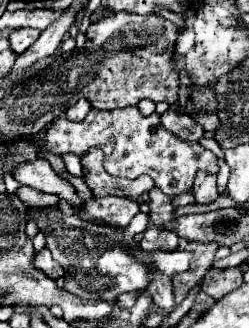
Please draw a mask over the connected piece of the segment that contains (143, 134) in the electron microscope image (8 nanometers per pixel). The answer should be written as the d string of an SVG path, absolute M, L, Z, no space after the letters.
M136 107L132 109L114 109L114 111L98 111L92 109L82 123L68 121L66 117L58 117L46 131L44 145L46 151L54 155L74 153L80 159L90 151L108 145L114 141L114 149L104 157L104 169L114 177L136 179L140 175L150 175L156 187L166 195L188 193L194 185L194 177L198 171L206 171L210 175L218 173L218 163L212 151L204 149L200 143L182 141L174 133L166 131L161 125L160 115L156 112L142 117Z

